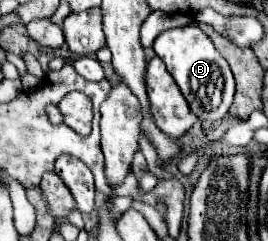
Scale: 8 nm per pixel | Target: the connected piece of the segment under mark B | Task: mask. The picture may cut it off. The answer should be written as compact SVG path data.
M197 24L161 32L153 42L153 50L165 62L167 72L177 82L181 94L185 96L191 112L199 118L199 122L221 122L227 116L227 110L233 104L235 80L225 58L215 50L211 38L203 34Z

